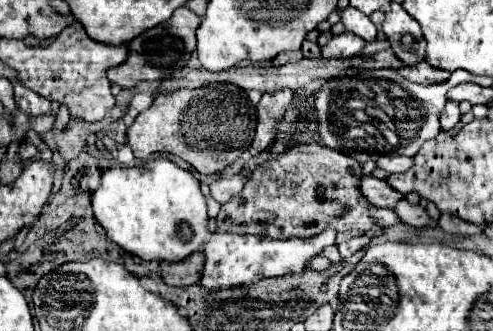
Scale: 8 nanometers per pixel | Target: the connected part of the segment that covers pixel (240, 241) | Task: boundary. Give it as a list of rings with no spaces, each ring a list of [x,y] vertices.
[[[332,228],[322,230],[314,238],[256,238],[250,234],[234,234],[234,232],[214,232],[210,240],[204,244],[204,274],[200,284],[206,290],[226,290],[234,286],[254,286],[262,278],[278,278],[286,274],[300,274],[308,270],[308,262],[318,256],[326,246],[332,246],[336,240],[336,232]]]

